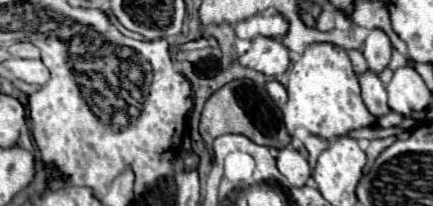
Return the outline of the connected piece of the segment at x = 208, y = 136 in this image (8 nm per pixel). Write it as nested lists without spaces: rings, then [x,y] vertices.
[[[229,85],[221,87],[207,99],[203,113],[201,113],[199,133],[205,143],[211,143],[213,139],[225,133],[239,133],[239,135],[249,137],[257,145],[277,147],[277,149],[285,147],[291,141],[291,137],[285,131],[285,125],[283,129],[279,129],[275,137],[265,137],[261,131],[257,131],[257,127],[251,123],[251,119],[235,101],[235,95]]]

